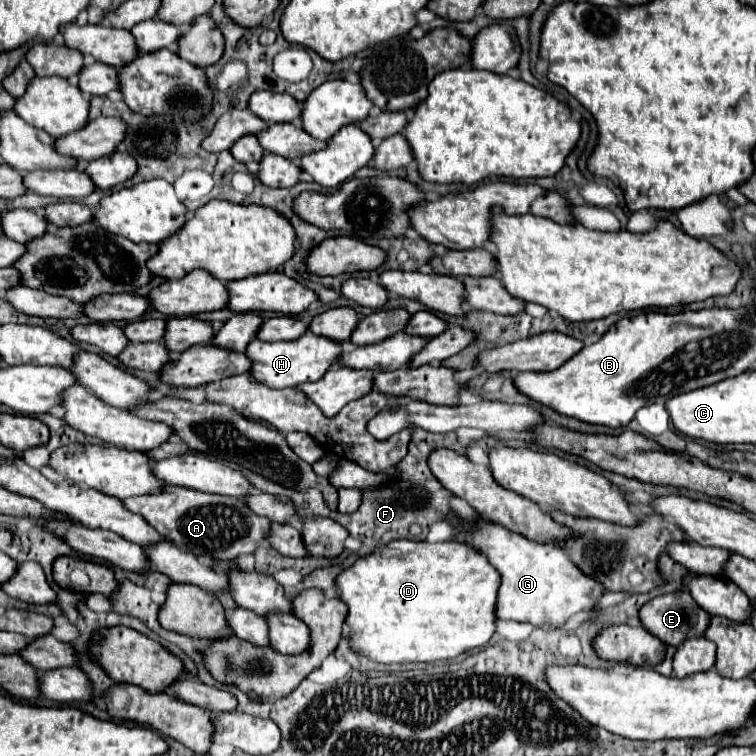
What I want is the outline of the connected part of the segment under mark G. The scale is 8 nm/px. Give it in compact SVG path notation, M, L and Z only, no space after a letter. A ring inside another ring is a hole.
M450 512L446 522L456 528L456 542L464 542L478 552L482 552L488 562L500 572L502 584L496 600L496 616L500 620L518 620L530 622L534 626L552 624L562 628L574 612L592 610L596 606L596 598L604 594L602 584L584 576L566 556L566 552L554 544L544 544L536 540L528 540L522 534L514 534L500 524L478 518L476 524L464 530L464 522L458 514Z

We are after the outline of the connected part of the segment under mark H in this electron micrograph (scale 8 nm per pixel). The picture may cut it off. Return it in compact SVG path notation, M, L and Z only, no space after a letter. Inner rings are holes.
M306 332L302 338L292 342L264 342L256 338L246 350L246 356L252 360L252 376L270 388L288 388L304 382L316 382L328 372L332 364L338 362L340 354L342 342L334 342L332 338L324 336L320 338L312 332Z

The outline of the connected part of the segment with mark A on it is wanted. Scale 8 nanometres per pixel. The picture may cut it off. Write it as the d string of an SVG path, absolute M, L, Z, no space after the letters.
M164 486L158 494L144 494L122 500L124 508L144 516L144 520L166 540L174 542L180 550L196 556L210 556L222 560L234 560L238 554L252 554L260 540L268 536L270 520L258 516L246 508L244 500L232 496L218 496L198 492L192 488Z

